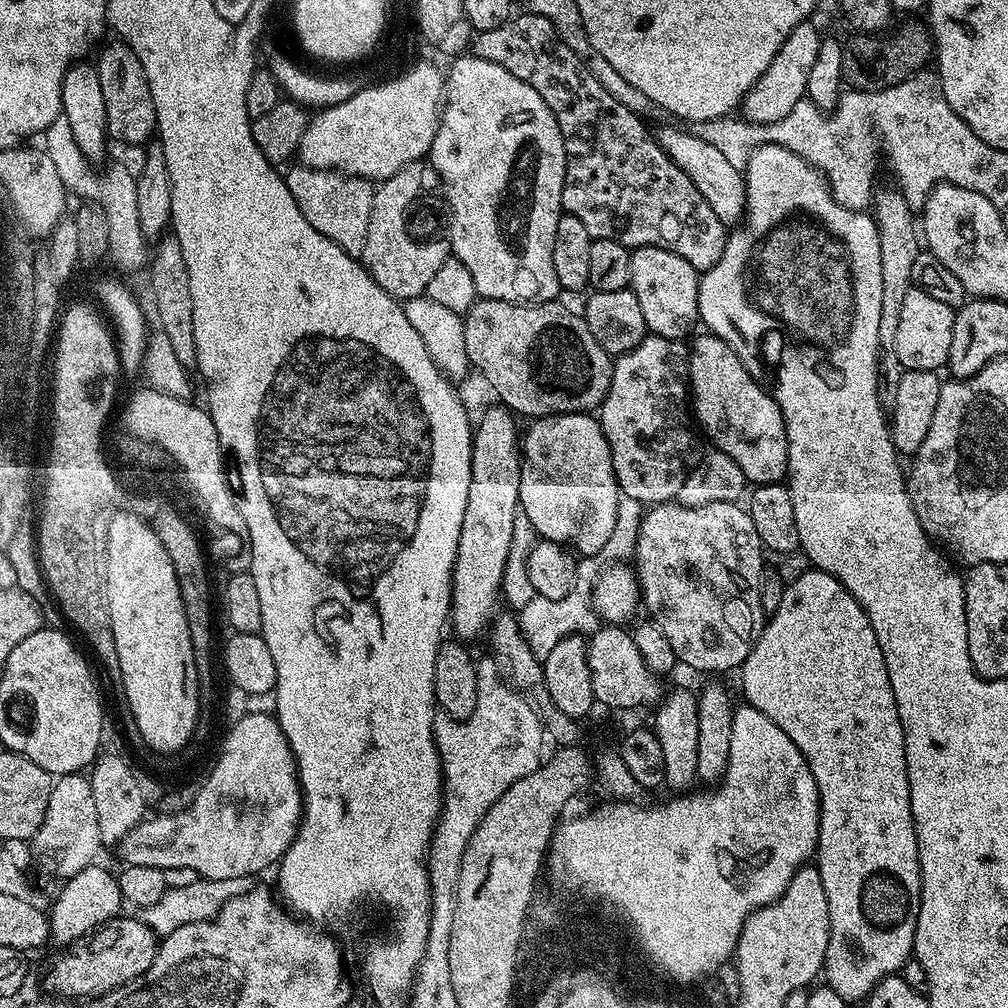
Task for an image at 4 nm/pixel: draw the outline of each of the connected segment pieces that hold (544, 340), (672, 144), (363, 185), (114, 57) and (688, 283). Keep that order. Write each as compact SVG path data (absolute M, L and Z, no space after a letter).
M477 299L476 305L470 311L463 313L464 318L464 337L466 338L466 354L468 355L469 365L476 368L484 375L484 380L496 391L496 396L503 407L511 410L517 417L539 418L550 416L558 412L582 412L592 414L600 407L600 403L606 398L610 390L610 378L612 377L613 357L609 356L602 346L598 346L598 338L590 334L590 326L586 326L583 315L579 311L571 312L566 305L561 302L529 302L527 304L515 304L505 300L486 300Z
M664 128L661 132L657 131L655 137L666 155L688 175L694 186L698 186L710 210L718 214L718 218L725 226L735 226L743 220L748 199L744 173L741 169L735 168L715 146L710 146L710 142L702 142L702 138L698 138L690 130L684 129L683 132L680 128Z
M295 167L286 172L284 181L290 194L294 194L294 202L298 202L298 210L302 210L306 222L310 222L318 234L330 238L330 242L340 246L346 254L363 257L374 202L373 181L326 168Z
M123 42L115 43L106 45L104 49L101 47L100 57L94 60L98 82L102 82L102 102L106 102L108 135L113 141L120 140L121 145L147 145L156 132L154 98L142 70L142 62L138 62L134 50L130 50L130 46Z
M638 248L632 252L630 258L632 271L632 293L638 298L638 306L642 306L642 318L646 318L646 326L653 336L670 338L671 340L684 340L692 332L692 327L697 327L700 311L698 310L698 290L700 289L700 276L696 268L686 262L678 254L665 248Z

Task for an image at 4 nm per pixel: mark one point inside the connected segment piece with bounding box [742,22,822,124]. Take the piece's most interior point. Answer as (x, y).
(785, 83)

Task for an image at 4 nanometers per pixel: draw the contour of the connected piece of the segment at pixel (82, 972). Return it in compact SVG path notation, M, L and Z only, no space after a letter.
M121 915L115 920L110 920L106 924L100 925L95 932L87 938L67 945L64 952L48 968L48 973L44 976L45 993L56 994L52 992L60 991L62 995L69 996L73 1002L90 1000L93 996L105 996L110 990L122 987L123 984L129 984L131 980L138 980L143 976L156 957L158 947L158 937L152 932L150 926L143 924L139 918L132 920L128 916Z

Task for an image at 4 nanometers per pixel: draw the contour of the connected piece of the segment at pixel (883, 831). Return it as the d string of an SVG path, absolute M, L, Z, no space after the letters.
M809 570L802 574L782 594L782 603L767 617L759 638L754 642L750 654L738 669L740 688L744 691L747 707L758 710L774 722L782 730L786 730L786 738L798 746L802 758L810 766L810 774L814 774L814 782L820 795L820 842L816 845L814 867L822 874L822 887L826 890L826 902L830 906L830 942L826 946L822 976L827 987L838 994L845 1002L852 1000L867 1001L872 989L885 980L887 976L895 976L903 969L904 964L913 955L916 919L920 909L920 859L918 858L918 838L910 806L910 786L908 785L908 767L906 766L906 750L904 749L904 727L902 718L898 718L896 695L890 686L890 674L886 674L886 662L882 658L882 646L878 646L878 638L874 634L874 626L870 626L870 618L866 618L866 610L849 594L846 586L838 582L830 574L819 570Z

